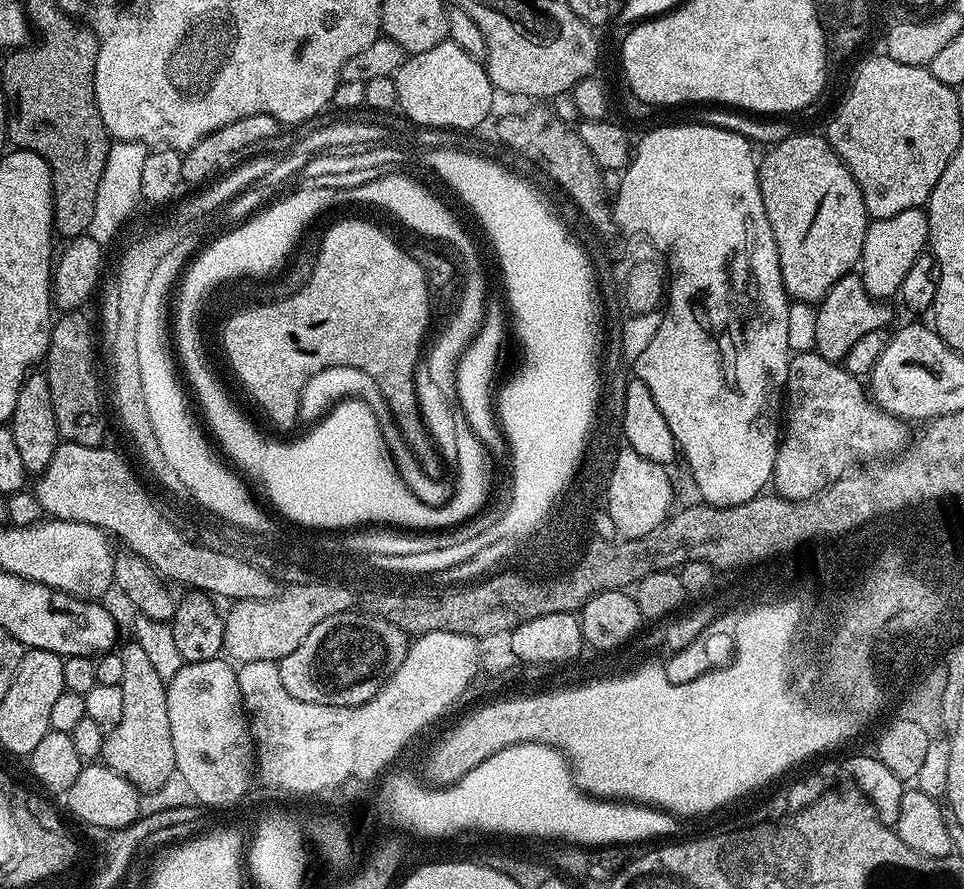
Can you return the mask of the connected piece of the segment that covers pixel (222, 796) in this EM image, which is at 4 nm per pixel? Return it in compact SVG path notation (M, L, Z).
M227 659L185 664L174 678L166 681L166 706L170 714L170 738L174 738L176 776L184 779L197 805L224 808L236 804L254 784L254 741L250 721L244 710L244 699L238 690L236 668Z

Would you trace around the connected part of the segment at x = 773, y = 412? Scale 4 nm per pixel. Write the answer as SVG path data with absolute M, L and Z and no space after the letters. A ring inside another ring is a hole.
M699 123L668 124L665 128L656 128L641 138L635 145L632 159L623 169L620 189L614 192L614 219L617 225L622 222L631 228L651 231L661 247L668 248L670 270L676 271L676 285L670 302L668 320L663 320L660 336L652 339L652 348L648 352L634 357L636 363L635 379L646 382L650 386L650 394L654 394L654 402L658 402L658 410L662 410L662 418L670 426L670 434L674 434L676 447L688 459L688 468L692 471L692 480L700 491L699 499L716 508L729 508L748 502L750 498L761 495L772 479L772 471L776 465L776 449L782 435L782 397L788 383L788 362L790 351L787 346L787 312L790 303L788 291L782 282L782 270L778 266L778 246L774 242L774 230L770 230L770 218L766 218L766 206L762 202L760 189L760 170L757 157L752 157L754 144L742 134L731 133L730 130L714 131L714 126L704 128Z

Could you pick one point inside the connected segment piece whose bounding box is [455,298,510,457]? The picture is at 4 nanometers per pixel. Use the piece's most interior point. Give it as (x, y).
(476, 385)

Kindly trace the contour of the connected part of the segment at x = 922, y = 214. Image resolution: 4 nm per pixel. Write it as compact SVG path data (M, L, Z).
M924 208L902 210L902 214L894 214L894 218L872 220L866 230L866 238L862 242L862 254L858 265L858 275L866 290L876 300L891 301L899 293L910 266L925 255L928 248L929 219Z

